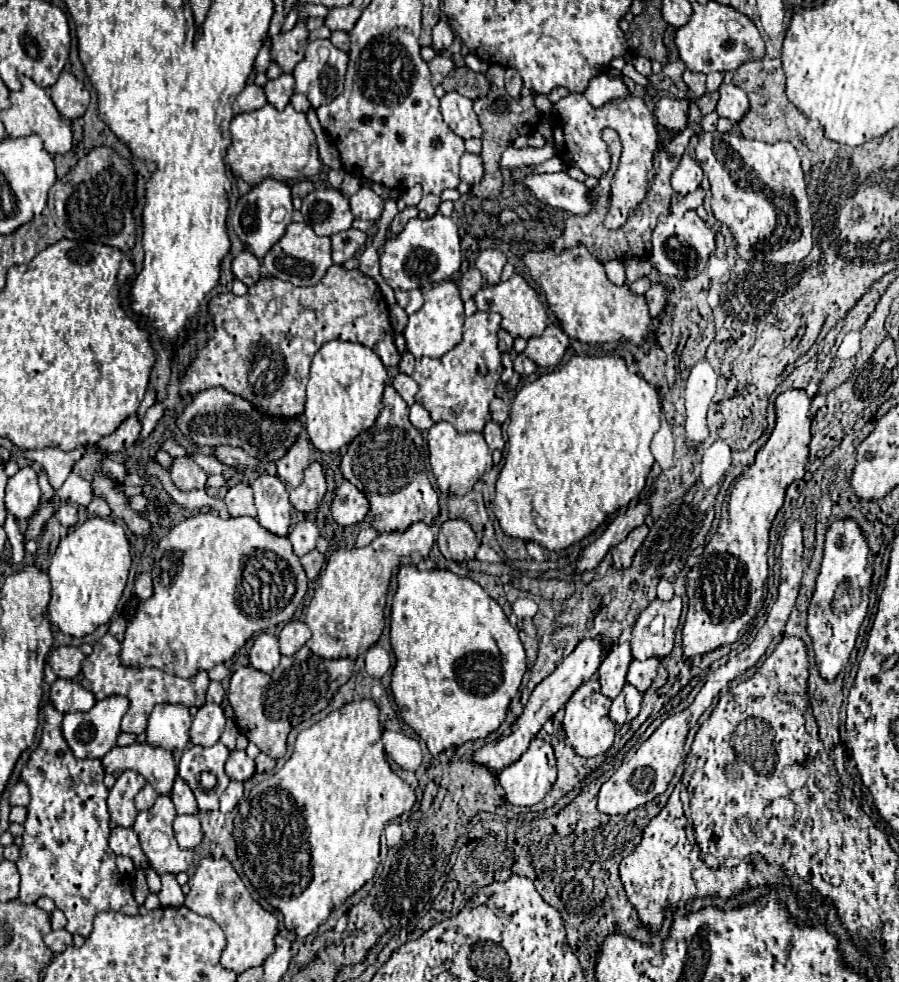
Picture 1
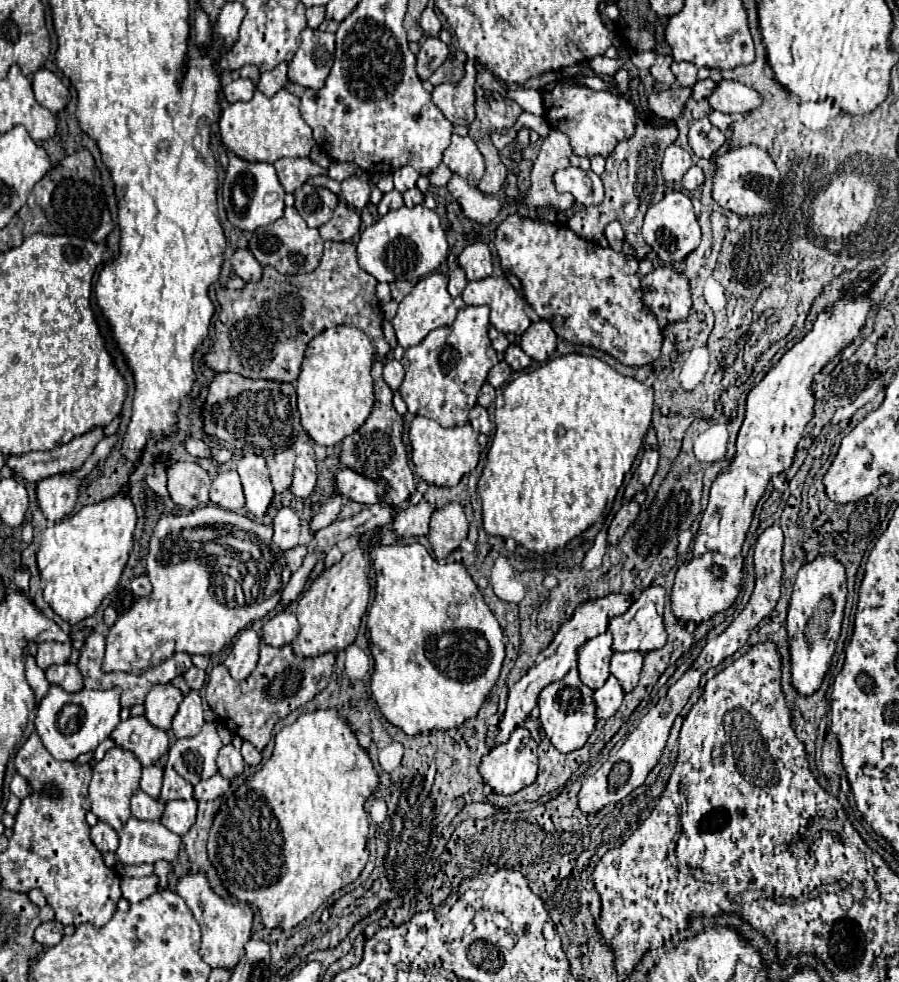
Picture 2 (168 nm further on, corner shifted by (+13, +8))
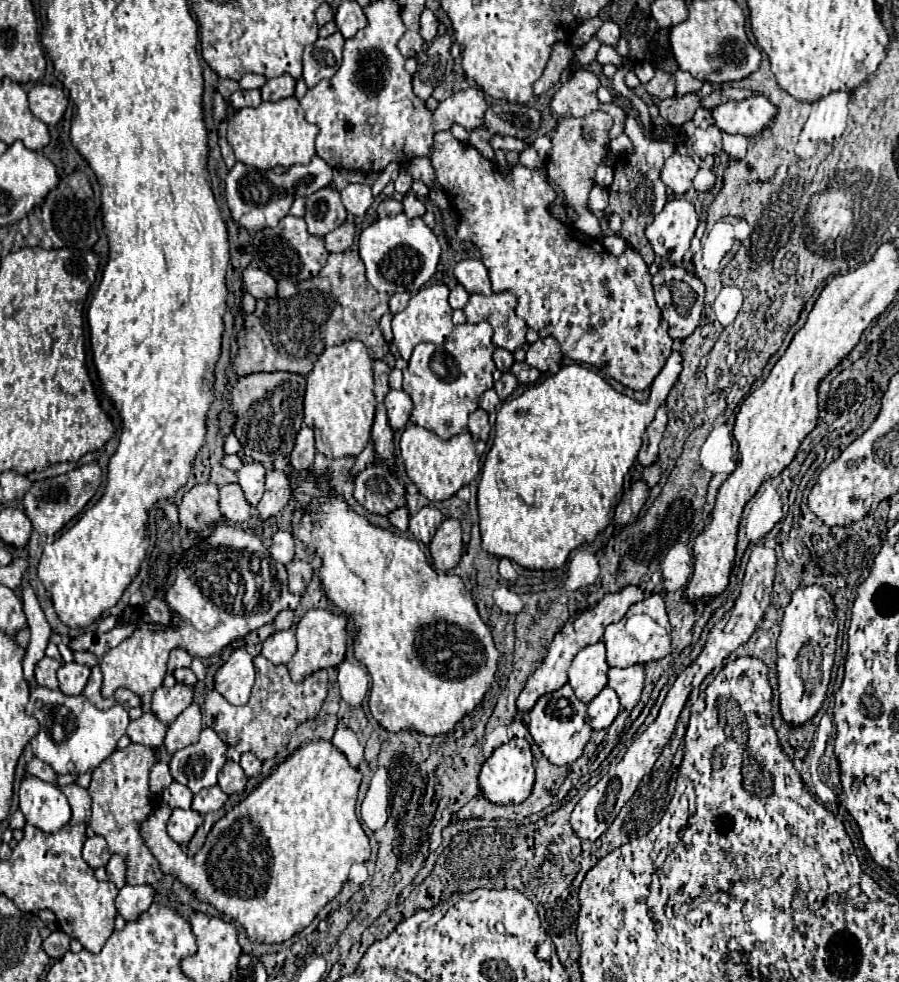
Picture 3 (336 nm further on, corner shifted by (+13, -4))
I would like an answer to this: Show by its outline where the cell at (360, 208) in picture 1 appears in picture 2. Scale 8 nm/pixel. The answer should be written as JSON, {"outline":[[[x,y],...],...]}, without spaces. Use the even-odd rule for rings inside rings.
{"outline":[[[355,176],[341,182],[341,196],[345,198],[347,206],[355,208],[357,212],[369,204],[369,192],[371,186],[367,182],[367,176]]]}

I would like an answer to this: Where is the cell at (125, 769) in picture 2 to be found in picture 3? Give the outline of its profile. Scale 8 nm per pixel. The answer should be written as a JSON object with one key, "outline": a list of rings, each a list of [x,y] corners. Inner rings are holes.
{"outline":[[[131,742],[127,748],[115,750],[99,768],[95,768],[95,772],[91,774],[91,784],[87,788],[91,794],[91,812],[93,812],[89,826],[93,828],[95,834],[99,834],[107,840],[111,854],[119,854],[121,858],[125,858],[127,884],[155,884],[163,878],[159,862],[155,860],[155,856],[151,854],[151,850],[147,848],[147,844],[141,836],[141,822],[147,816],[151,816],[151,812],[153,812],[153,798],[149,792],[149,772],[151,772],[155,762],[157,762],[157,758],[155,758],[155,752],[151,748]]]}

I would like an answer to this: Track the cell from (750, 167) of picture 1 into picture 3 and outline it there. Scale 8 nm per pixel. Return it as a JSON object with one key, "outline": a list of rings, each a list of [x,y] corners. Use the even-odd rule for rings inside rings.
{"outline":[[[709,126],[705,130],[697,128],[693,134],[693,148],[701,158],[719,154],[722,151],[721,130],[717,126]]]}

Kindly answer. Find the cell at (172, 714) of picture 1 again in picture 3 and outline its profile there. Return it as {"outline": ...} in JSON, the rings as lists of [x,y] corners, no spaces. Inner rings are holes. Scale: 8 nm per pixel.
{"outline":[[[175,684],[173,688],[157,688],[151,702],[151,712],[159,716],[161,722],[171,724],[181,710],[185,710],[193,702],[193,686],[189,684]]]}

